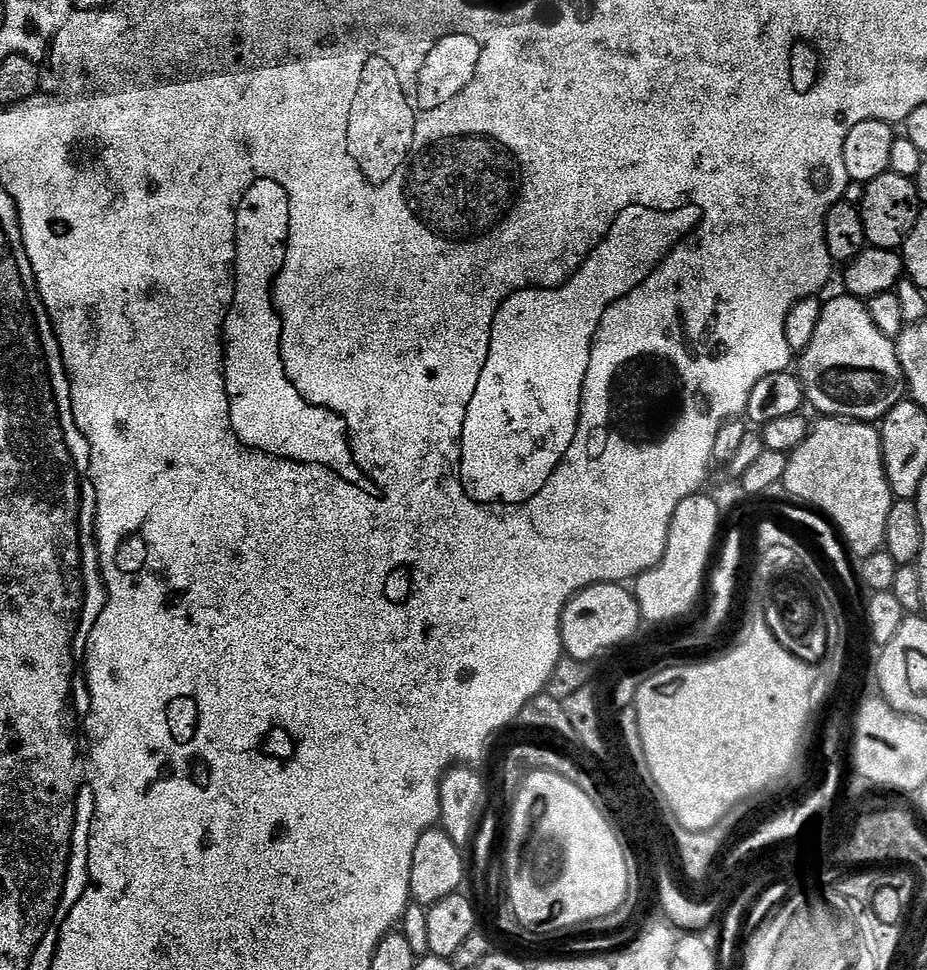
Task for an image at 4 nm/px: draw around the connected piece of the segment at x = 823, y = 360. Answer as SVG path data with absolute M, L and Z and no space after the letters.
M839 295L824 304L810 346L799 353L798 375L804 395L807 403L813 404L825 417L879 422L906 396L896 345L874 326L865 301Z

